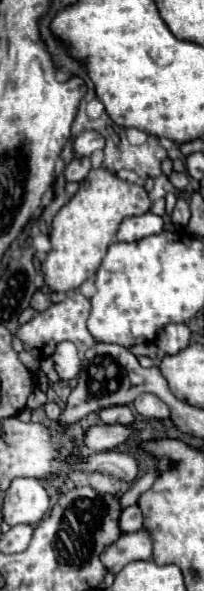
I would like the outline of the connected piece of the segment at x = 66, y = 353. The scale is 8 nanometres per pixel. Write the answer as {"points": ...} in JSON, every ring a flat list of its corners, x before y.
{"points":[[60,343,52,355,54,359,54,367,56,367,56,373,60,375,60,379,64,381,72,381,74,377,77,377,82,369,82,362,78,357,78,351,76,351,76,345,74,343]]}

